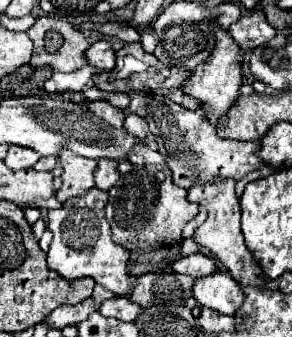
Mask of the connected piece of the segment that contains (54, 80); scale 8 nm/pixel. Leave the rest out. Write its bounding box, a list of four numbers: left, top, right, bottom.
[43,65,97,93]

